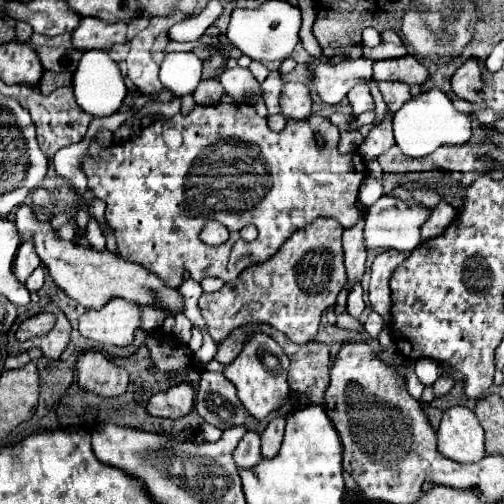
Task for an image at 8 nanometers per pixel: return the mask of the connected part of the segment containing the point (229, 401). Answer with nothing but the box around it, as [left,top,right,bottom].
[196,372,246,430]

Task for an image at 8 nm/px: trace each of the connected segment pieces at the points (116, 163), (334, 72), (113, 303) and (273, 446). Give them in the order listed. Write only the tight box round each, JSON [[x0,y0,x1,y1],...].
[[84,104,366,288],[310,58,376,104],[78,298,140,346],[262,416,286,458]]

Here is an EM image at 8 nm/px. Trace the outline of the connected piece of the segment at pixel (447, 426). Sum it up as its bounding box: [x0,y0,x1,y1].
[438,406,486,464]

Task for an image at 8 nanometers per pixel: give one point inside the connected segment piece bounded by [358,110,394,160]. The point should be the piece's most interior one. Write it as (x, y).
(380, 138)

